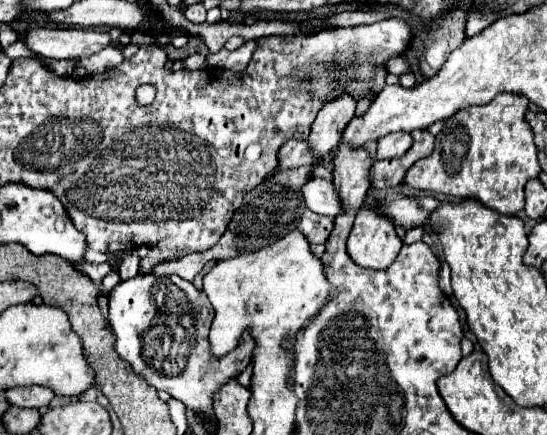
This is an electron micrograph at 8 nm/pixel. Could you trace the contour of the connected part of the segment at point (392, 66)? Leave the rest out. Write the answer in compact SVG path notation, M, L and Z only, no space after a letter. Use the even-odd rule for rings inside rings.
M392 58L392 60L388 62L388 70L390 70L392 74L400 76L400 74L408 74L408 72L412 72L412 66L410 66L404 58Z

